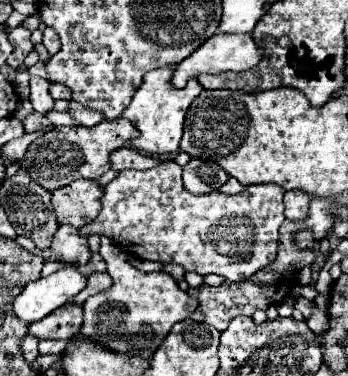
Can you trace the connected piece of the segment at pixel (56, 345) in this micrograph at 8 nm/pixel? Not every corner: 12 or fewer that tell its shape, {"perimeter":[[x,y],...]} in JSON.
{"perimeter":[[42,340],[40,354],[60,354],[64,340]]}

